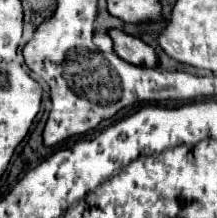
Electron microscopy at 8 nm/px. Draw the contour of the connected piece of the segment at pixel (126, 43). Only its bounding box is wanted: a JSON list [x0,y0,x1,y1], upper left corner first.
[109,29,159,67]

